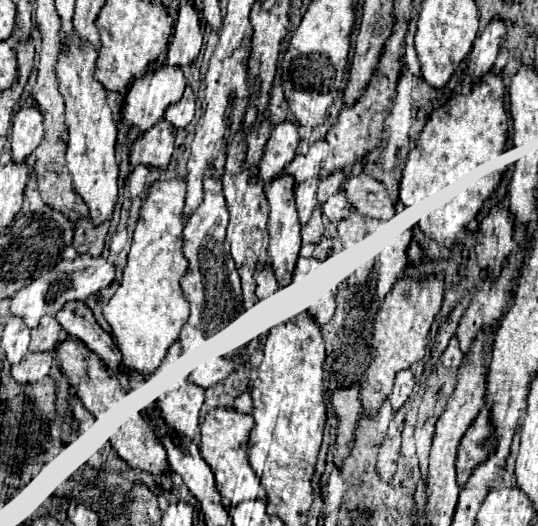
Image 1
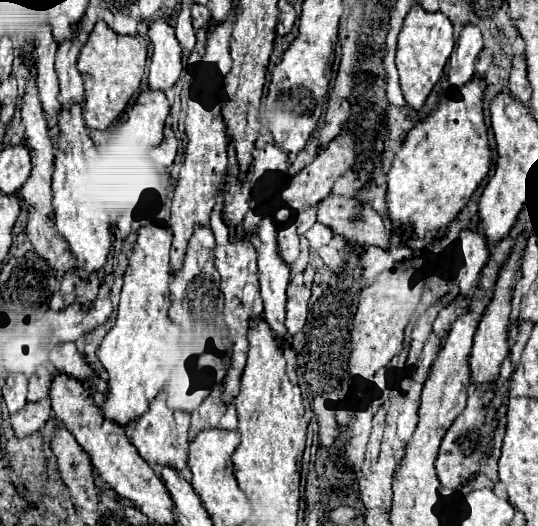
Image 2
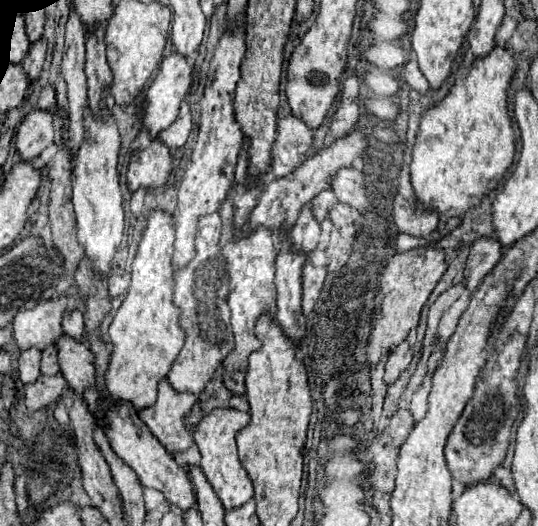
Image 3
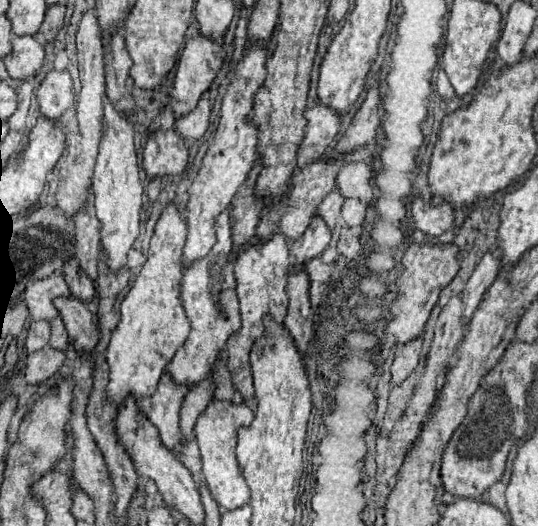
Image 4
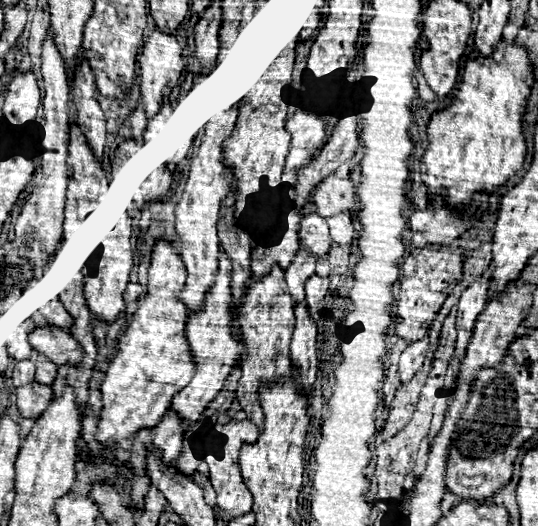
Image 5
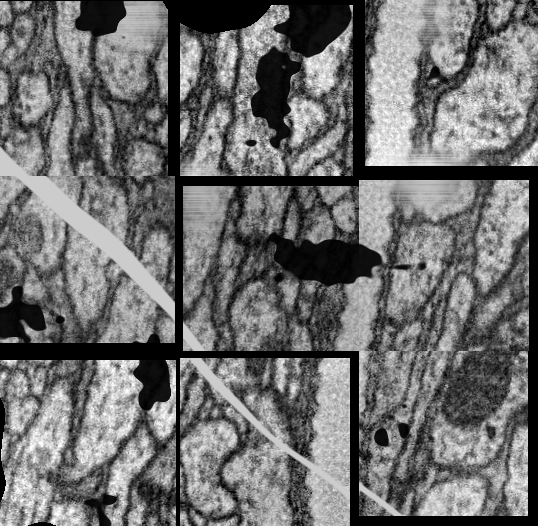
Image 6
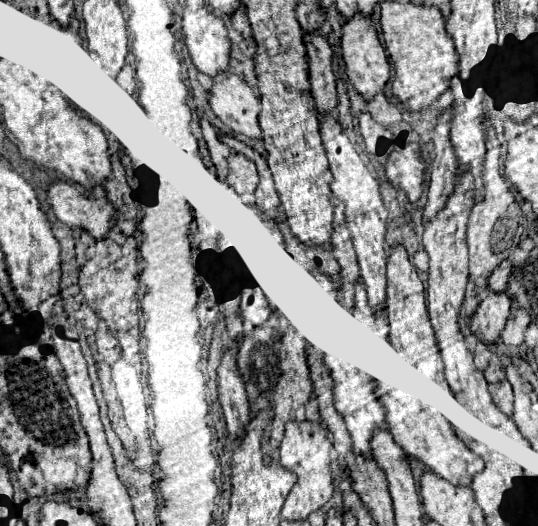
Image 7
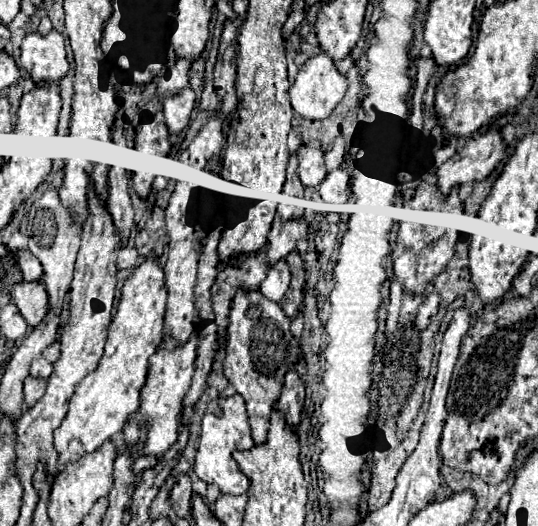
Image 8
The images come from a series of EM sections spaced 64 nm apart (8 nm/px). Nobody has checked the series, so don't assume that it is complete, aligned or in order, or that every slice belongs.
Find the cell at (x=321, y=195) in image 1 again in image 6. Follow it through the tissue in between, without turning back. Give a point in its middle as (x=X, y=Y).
(x=318, y=231)

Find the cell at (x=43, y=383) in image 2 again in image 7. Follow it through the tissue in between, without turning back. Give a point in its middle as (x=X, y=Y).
(x=481, y=355)

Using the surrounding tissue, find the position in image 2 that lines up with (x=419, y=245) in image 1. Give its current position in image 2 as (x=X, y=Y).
(x=397, y=252)

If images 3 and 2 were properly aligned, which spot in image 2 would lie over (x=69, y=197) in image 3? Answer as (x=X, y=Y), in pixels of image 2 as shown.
(x=52, y=221)

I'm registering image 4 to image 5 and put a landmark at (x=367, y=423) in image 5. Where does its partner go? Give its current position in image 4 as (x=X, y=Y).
(x=365, y=418)

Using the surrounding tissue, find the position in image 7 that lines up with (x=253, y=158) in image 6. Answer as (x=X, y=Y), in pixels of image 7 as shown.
(x=299, y=159)

